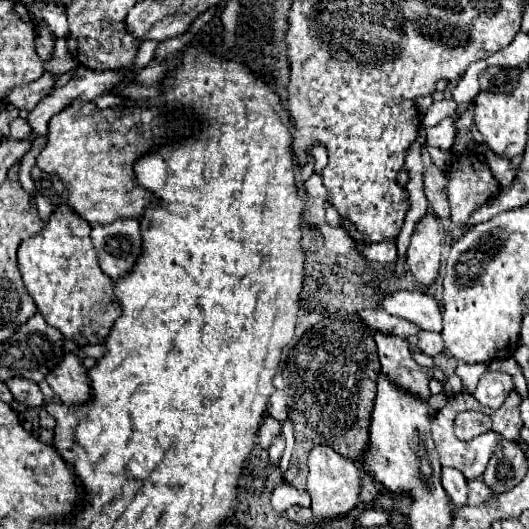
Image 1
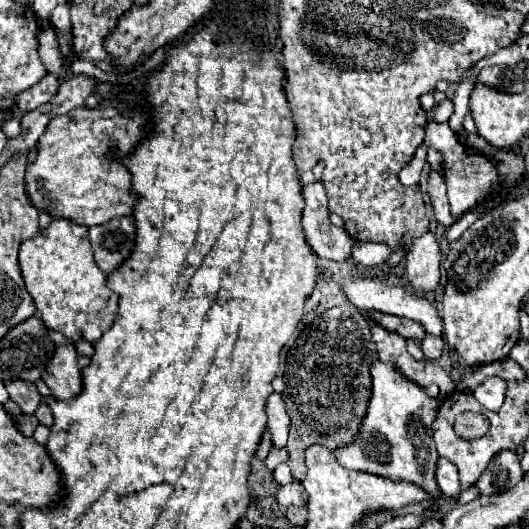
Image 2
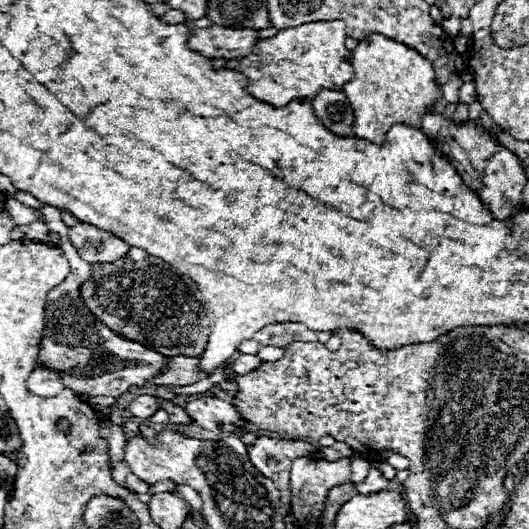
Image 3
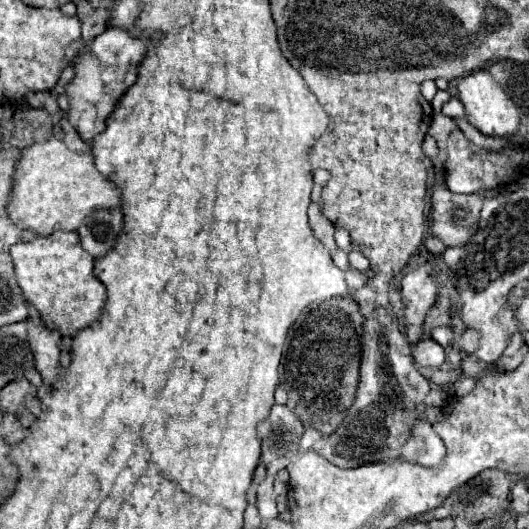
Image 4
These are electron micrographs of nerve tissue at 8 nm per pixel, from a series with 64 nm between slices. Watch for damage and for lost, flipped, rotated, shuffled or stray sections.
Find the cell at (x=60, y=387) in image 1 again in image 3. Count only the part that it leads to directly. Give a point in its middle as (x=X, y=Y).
(x=226, y=44)

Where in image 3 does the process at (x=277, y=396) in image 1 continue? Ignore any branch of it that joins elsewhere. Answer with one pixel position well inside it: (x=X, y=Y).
(x=93, y=244)

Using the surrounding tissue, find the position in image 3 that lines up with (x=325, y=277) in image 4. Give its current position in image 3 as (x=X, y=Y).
(x=232, y=330)

